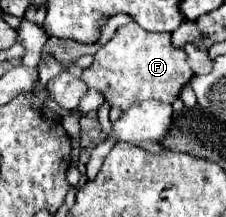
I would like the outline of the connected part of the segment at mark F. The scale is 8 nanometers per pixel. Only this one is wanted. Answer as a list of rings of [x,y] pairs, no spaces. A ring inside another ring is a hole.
[[[136,23],[118,27],[114,37],[96,51],[92,65],[82,73],[82,81],[90,89],[98,89],[110,105],[122,111],[146,99],[174,103],[192,77],[194,73],[188,67],[186,53],[172,45],[170,33],[148,32]]]

